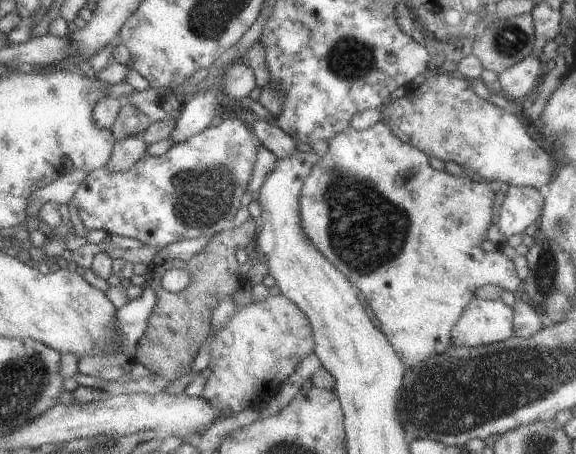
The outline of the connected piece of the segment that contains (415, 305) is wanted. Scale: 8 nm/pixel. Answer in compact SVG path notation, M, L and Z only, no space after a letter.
M378 122L366 130L354 130L354 128L344 128L342 132L334 134L328 142L326 142L326 152L320 156L320 160L312 166L312 170L308 172L302 188L300 188L300 220L302 220L302 230L304 234L310 238L310 242L316 246L318 252L324 254L324 258L328 258L328 262L338 268L344 278L352 284L352 288L364 298L366 306L372 310L374 318L380 322L380 330L382 334L388 338L390 346L394 348L394 352L398 354L398 358L404 362L406 368L412 368L420 362L424 362L428 356L436 356L442 354L450 344L452 344L452 326L456 326L456 320L460 318L460 314L464 312L464 308L468 306L468 302L474 298L474 290L478 286L490 284L496 286L500 290L510 290L512 294L520 294L520 278L514 272L514 262L508 260L500 250L496 252L484 252L480 248L480 244L486 240L486 228L490 226L490 206L494 202L494 192L490 192L490 188L486 184L478 184L478 182L470 182L466 178L456 178L450 176L446 172L438 172L432 170L428 166L428 156L422 154L420 150L400 142L390 128L384 122Z

